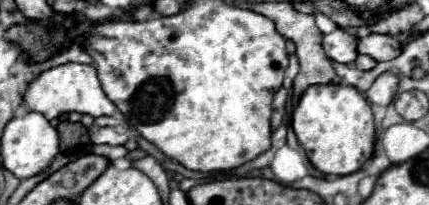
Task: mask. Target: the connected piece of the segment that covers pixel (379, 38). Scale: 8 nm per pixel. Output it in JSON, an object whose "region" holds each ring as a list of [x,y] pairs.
{"region":[[[367,35],[359,39],[359,53],[373,57],[375,61],[391,61],[401,55],[401,41],[393,35]]]}

